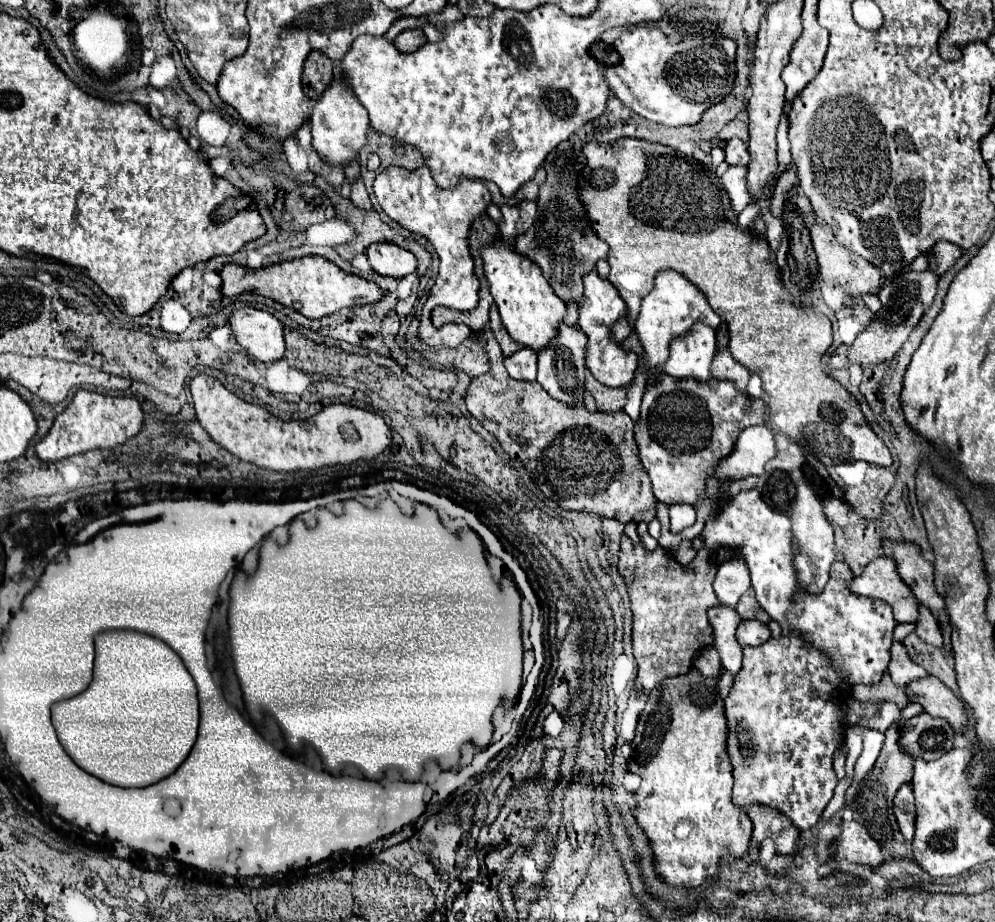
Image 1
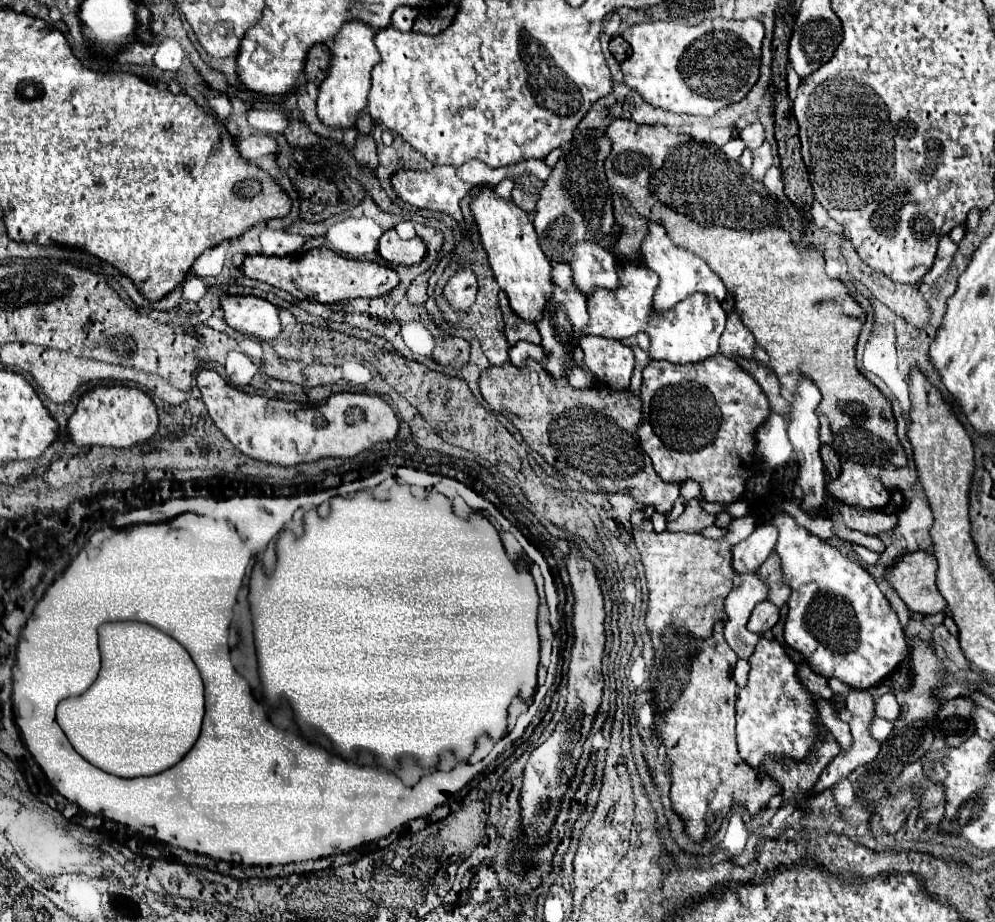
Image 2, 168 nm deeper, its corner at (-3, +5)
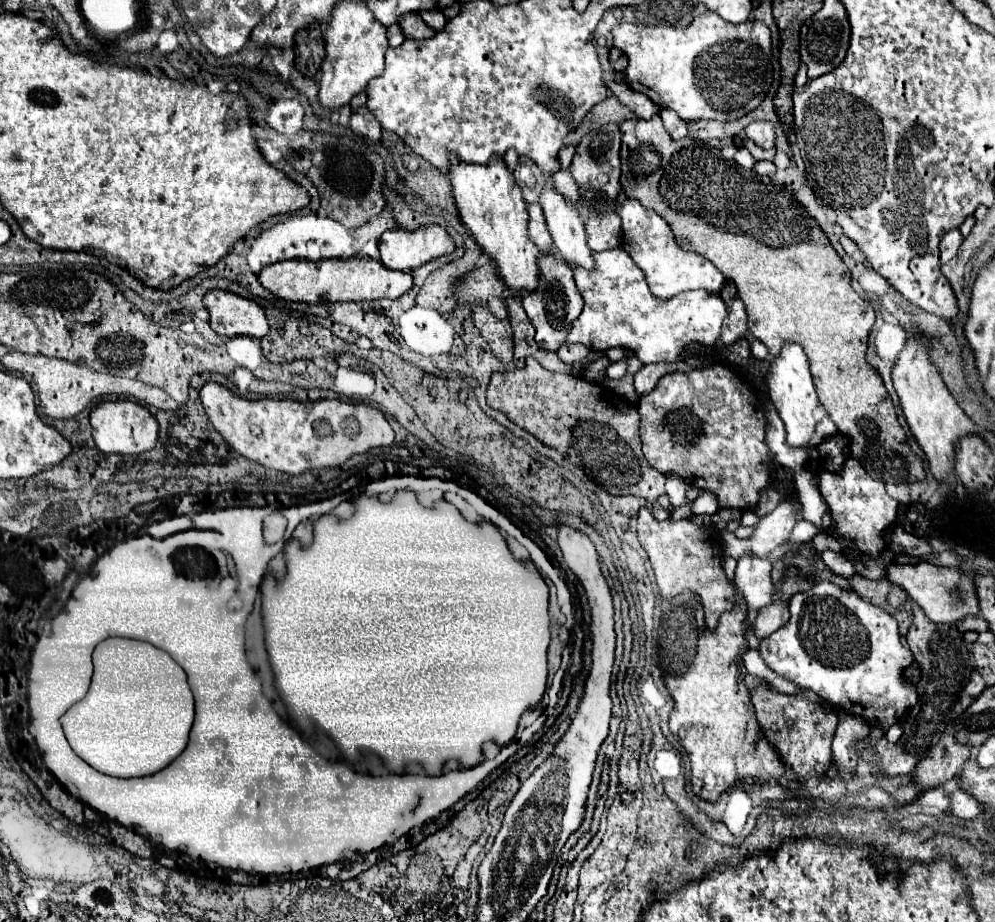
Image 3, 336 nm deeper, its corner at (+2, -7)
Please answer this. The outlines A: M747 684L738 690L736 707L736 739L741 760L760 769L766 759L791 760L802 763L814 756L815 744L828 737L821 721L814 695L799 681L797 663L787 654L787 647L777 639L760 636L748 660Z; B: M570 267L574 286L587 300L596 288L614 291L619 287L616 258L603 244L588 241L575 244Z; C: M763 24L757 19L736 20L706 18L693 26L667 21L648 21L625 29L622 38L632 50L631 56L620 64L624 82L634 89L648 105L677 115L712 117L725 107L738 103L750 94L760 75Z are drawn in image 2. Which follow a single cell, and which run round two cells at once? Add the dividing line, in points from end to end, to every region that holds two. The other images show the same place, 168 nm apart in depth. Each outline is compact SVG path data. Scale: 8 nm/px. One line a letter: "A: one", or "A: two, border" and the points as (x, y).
A: one
B: one
C: one

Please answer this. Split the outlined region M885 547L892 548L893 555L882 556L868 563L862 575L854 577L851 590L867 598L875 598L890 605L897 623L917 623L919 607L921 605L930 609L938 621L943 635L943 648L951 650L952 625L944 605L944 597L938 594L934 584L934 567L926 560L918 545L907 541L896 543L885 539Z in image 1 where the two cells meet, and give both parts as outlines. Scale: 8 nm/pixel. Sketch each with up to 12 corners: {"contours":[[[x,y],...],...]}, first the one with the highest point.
{"contours":[[[916,544],[892,548],[898,573],[920,604],[930,609],[950,651],[952,625],[935,588],[933,564]],[[893,556],[868,563],[851,590],[917,623],[920,602]]]}

